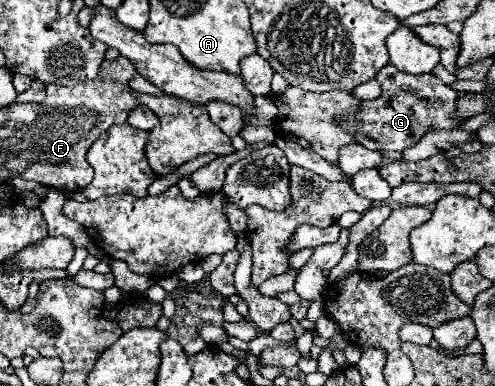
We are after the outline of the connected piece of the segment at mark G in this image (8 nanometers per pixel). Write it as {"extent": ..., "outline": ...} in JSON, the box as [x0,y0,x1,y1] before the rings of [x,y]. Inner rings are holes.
{"extent":[340,65,460,151],"outline":[[[386,65],[376,79],[382,85],[382,95],[374,101],[364,101],[356,115],[340,121],[340,127],[354,131],[356,143],[374,151],[404,151],[416,145],[430,129],[456,129],[460,121],[450,115],[456,111],[456,91],[442,83],[432,73],[410,75]]]}

